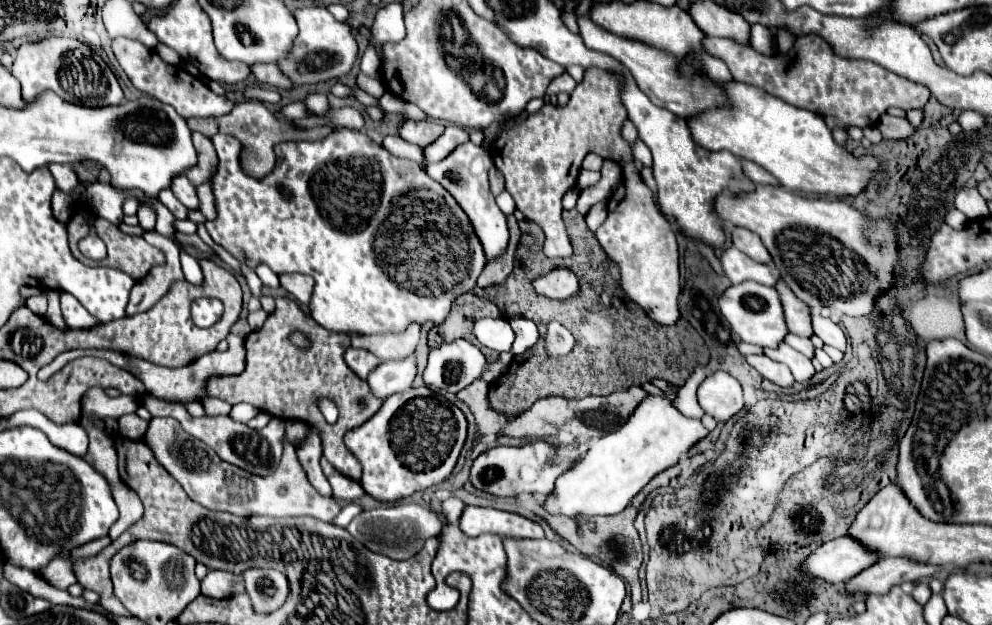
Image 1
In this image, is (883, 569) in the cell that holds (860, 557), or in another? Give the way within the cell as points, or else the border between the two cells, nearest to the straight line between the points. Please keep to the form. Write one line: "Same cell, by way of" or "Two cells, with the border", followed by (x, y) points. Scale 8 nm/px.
Two cells, with the border (842, 586), (847, 581), (849, 581), (849, 579), (856, 577), (861, 571), (863, 571), (863, 569), (866, 569), (867, 567), (874, 565), (880, 558)

